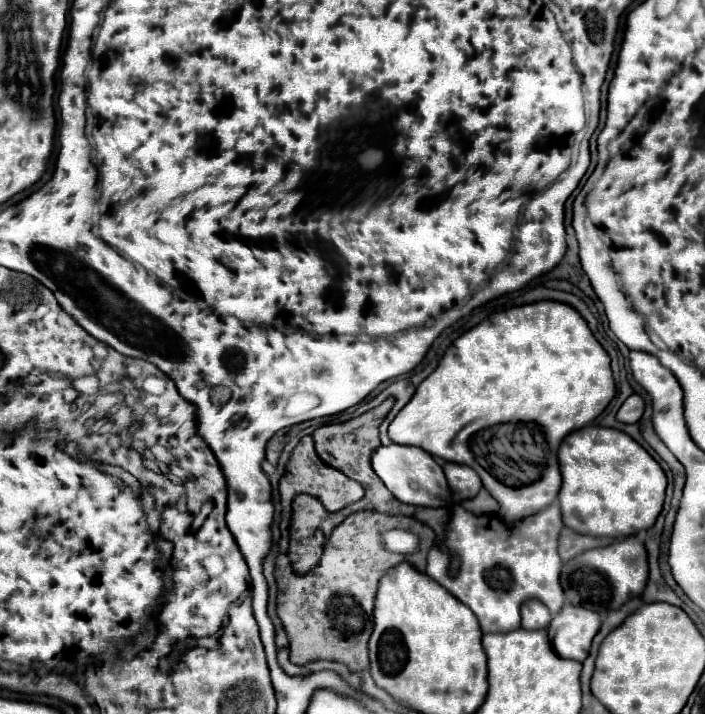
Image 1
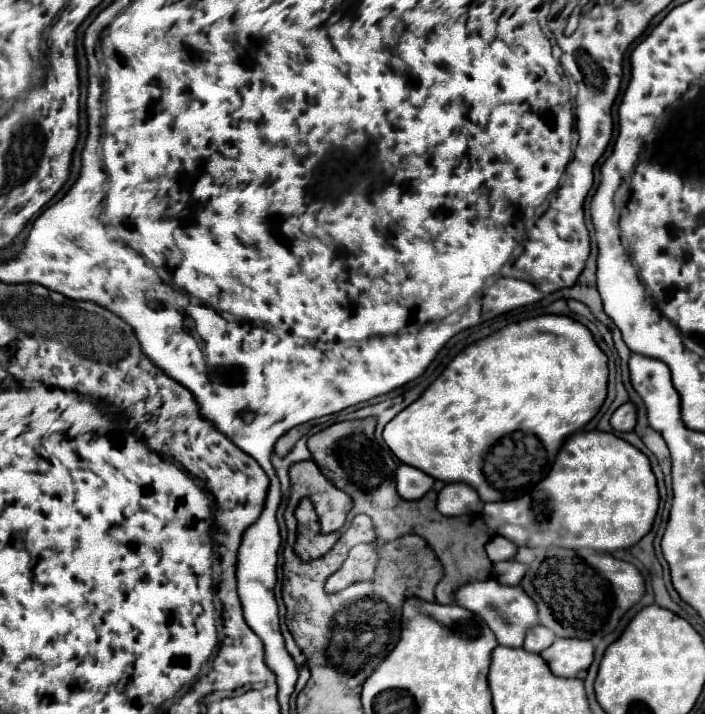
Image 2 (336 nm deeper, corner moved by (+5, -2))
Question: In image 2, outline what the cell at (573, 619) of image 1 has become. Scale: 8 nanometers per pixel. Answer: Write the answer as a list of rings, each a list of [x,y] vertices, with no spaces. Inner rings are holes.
[[[555,640],[547,650],[541,652],[551,672],[561,678],[585,680],[587,670],[593,662],[591,640]]]

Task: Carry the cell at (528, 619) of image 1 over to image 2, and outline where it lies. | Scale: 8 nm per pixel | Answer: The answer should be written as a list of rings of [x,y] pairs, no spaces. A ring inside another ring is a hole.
[[[539,624],[539,626],[529,628],[529,632],[525,636],[525,642],[523,642],[523,648],[527,652],[539,654],[545,648],[549,648],[549,644],[553,644],[553,640],[555,640],[553,632],[549,632],[549,628],[541,628],[541,624]]]

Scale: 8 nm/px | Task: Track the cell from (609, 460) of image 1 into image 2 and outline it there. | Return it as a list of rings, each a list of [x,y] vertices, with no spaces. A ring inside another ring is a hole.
[[[591,430],[591,432],[575,432],[573,436],[567,438],[567,442],[563,444],[553,462],[551,472],[547,474],[545,480],[541,480],[541,484],[537,484],[531,496],[503,502],[487,502],[483,508],[483,516],[485,522],[491,524],[491,530],[495,534],[505,536],[517,546],[529,548],[561,546],[573,550],[593,548],[599,552],[615,552],[621,548],[631,548],[651,530],[653,520],[657,516],[657,508],[659,508],[659,490],[649,458],[629,442],[617,438],[615,434]],[[533,498],[549,500],[549,508],[553,512],[549,524],[533,524],[533,510],[531,510]]]

